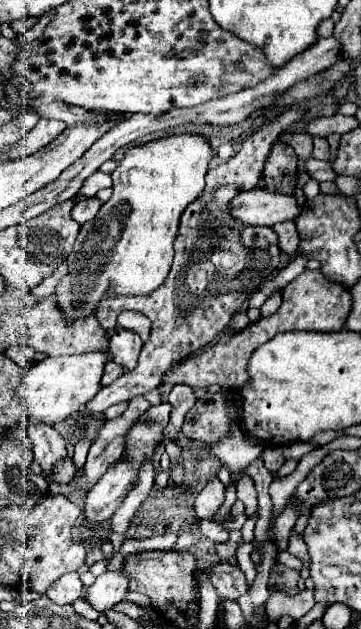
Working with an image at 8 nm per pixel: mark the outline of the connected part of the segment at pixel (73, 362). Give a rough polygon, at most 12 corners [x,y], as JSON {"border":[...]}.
{"border":[[108,353],[46,357],[18,397],[30,423],[58,423],[98,393]]}

